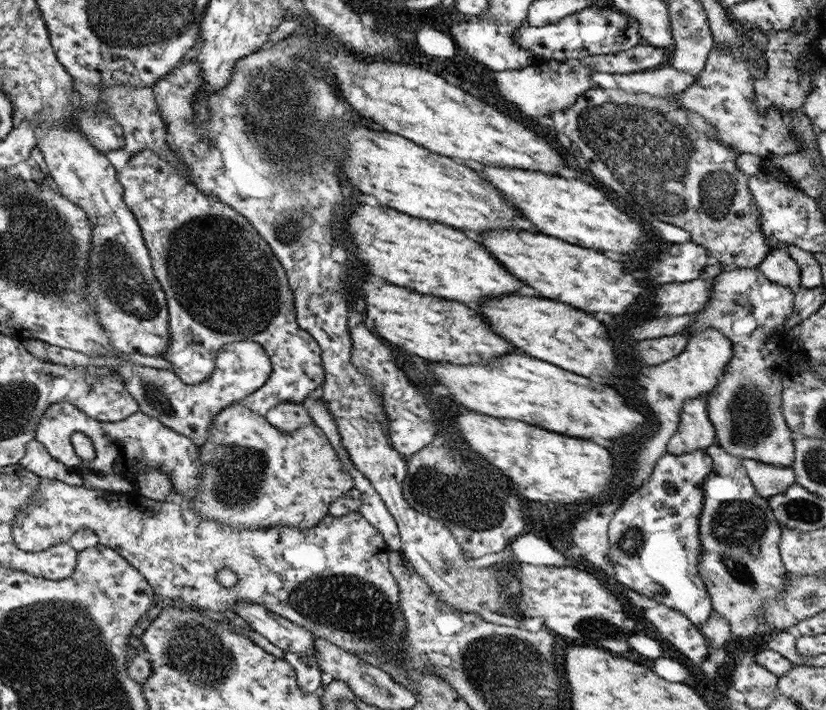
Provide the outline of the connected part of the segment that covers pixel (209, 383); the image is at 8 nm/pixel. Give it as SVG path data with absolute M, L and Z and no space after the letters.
M237 341L223 346L215 362L215 372L198 384L185 383L174 371L137 365L132 361L122 361L113 369L119 374L128 394L138 403L140 412L152 415L164 426L201 445L211 437L211 426L219 412L262 388L274 367L264 346Z

